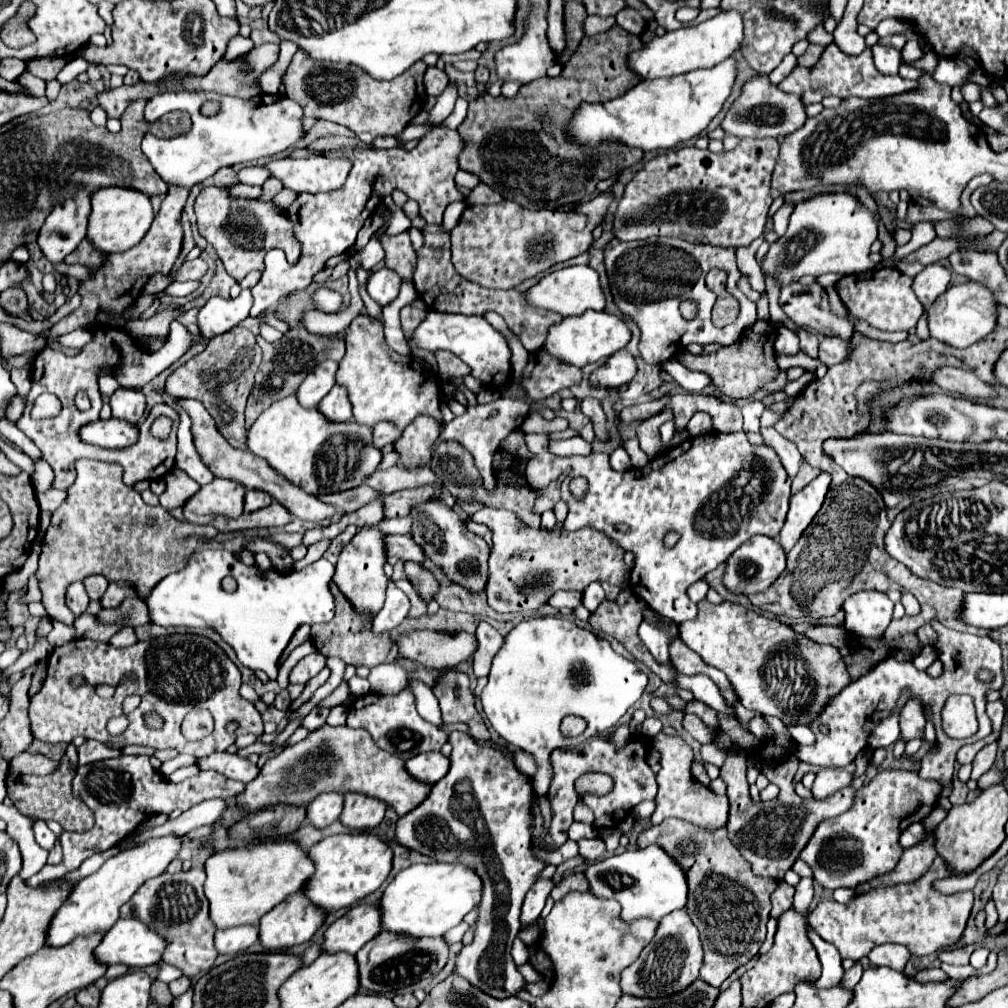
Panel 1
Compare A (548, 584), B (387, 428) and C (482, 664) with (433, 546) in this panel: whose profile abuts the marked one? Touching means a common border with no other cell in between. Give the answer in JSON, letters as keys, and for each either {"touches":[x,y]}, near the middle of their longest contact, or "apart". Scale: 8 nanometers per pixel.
{"A":{"touches":[487,569]},"B":"apart","C":"apart"}

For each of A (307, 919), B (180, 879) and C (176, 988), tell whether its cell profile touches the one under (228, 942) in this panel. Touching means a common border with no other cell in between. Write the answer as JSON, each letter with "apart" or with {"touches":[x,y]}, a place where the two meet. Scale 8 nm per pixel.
{"A":{"touches":[258,933]},"B":{"touches":[213,942]},"C":"apart"}

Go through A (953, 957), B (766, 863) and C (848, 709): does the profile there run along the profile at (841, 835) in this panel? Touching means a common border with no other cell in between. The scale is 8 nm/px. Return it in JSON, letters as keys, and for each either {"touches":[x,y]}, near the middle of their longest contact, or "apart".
{"A":"apart","B":{"touches":[825,819]},"C":{"touches":[931,779]}}

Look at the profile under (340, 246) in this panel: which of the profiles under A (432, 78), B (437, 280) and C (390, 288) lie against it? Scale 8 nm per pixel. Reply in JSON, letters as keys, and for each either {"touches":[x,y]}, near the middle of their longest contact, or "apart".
{"A":"apart","B":{"touches":[433,224]},"C":"apart"}

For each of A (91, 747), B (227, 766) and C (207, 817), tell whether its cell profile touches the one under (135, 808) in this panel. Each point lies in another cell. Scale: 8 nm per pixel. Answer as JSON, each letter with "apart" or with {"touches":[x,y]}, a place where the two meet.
{"A":{"touches":[99,760]},"B":{"touches":[224,775]},"C":{"touches":[203,801]}}

